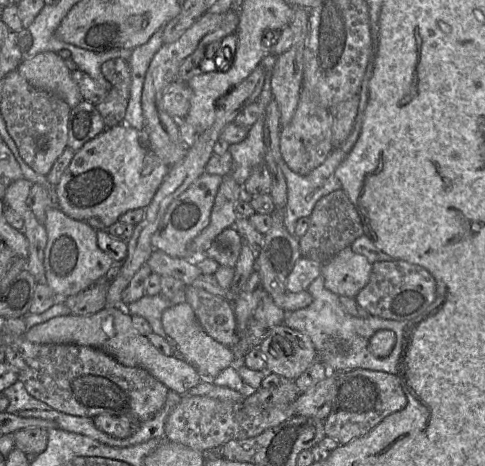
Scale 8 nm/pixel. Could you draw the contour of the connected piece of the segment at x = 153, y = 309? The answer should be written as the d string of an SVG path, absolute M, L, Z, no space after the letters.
M185 289L178 291L172 298L166 298L160 294L154 296L145 295L124 309L131 316L144 317L150 323L153 333L164 338L175 349L174 356L181 358L181 355L177 352L174 340L166 334L163 328L162 316L167 308L184 302L187 302Z

